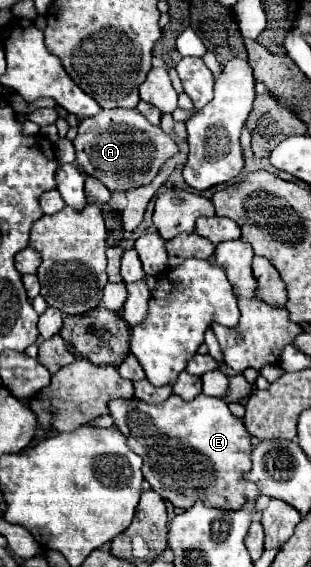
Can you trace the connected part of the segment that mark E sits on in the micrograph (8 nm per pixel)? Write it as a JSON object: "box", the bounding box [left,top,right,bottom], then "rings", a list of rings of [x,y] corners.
{"box":[110,394,258,510],"rings":[[[206,394],[196,396],[190,402],[184,402],[180,396],[170,396],[162,404],[144,404],[136,398],[132,400],[112,400],[110,414],[114,416],[116,426],[126,436],[128,446],[134,454],[144,458],[144,478],[150,482],[164,500],[172,502],[178,508],[192,508],[196,500],[202,500],[206,506],[222,510],[238,510],[248,502],[258,500],[258,490],[254,484],[244,480],[244,474],[252,468],[252,444],[250,434],[246,432],[240,418],[232,416],[228,404],[222,398],[212,398]]]}

